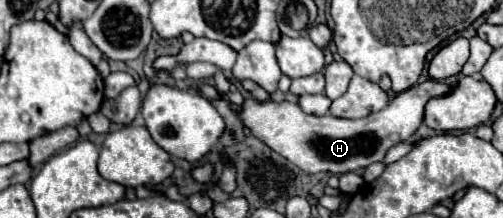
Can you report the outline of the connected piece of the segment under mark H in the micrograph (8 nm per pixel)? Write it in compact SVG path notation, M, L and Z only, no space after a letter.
M423 81L419 85L413 85L411 89L395 95L389 105L377 113L371 113L363 119L341 119L333 115L307 115L297 103L259 103L259 101L245 101L243 107L235 107L239 119L251 129L255 137L259 137L263 143L267 143L273 151L281 153L285 159L295 163L299 169L307 173L319 173L319 171L331 171L335 175L347 173L347 171L359 171L371 163L383 161L385 153L397 145L397 141L409 139L425 117L425 105L433 97L445 97L453 85L441 83L441 81Z

